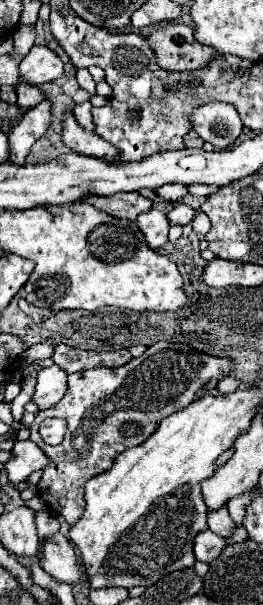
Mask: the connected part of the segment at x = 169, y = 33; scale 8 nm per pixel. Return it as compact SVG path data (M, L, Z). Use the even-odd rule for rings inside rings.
M184 23L158 25L146 39L156 55L156 63L166 71L192 71L204 67L214 55L214 49L200 45Z

